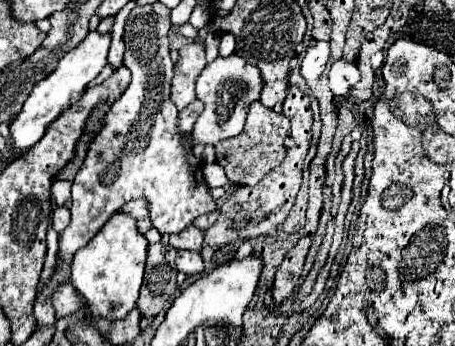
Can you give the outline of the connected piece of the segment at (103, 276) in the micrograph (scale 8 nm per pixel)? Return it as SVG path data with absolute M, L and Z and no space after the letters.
M115 212L101 232L77 250L71 264L71 284L85 298L91 316L115 322L131 312L143 282L147 246L149 242L137 230L137 222L125 212Z

